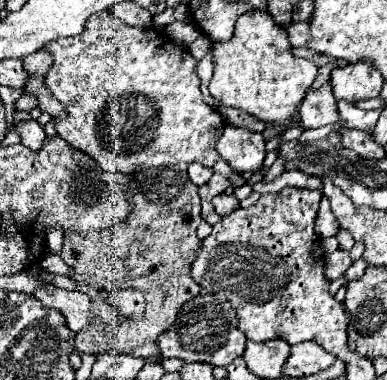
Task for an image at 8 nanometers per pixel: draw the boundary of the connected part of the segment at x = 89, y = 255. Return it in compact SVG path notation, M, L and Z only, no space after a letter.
M140 168L132 172L132 180L128 184L128 192L124 192L126 200L130 200L132 210L130 218L126 220L126 226L118 228L106 228L106 230L92 230L86 234L80 232L64 232L64 242L60 256L62 260L72 268L72 280L76 282L78 290L92 296L92 308L108 308L106 296L110 292L122 290L122 288L136 288L146 298L146 310L140 320L128 320L120 318L116 314L116 324L108 324L100 316L92 316L90 324L76 334L76 350L78 352L124 352L132 356L140 356L146 360L156 360L156 340L172 320L176 320L178 308L188 302L192 296L198 296L200 286L190 276L190 266L198 256L198 250L202 246L200 238L196 236L196 228L202 222L200 218L200 196L198 188L190 182L186 172L178 172L172 168Z

